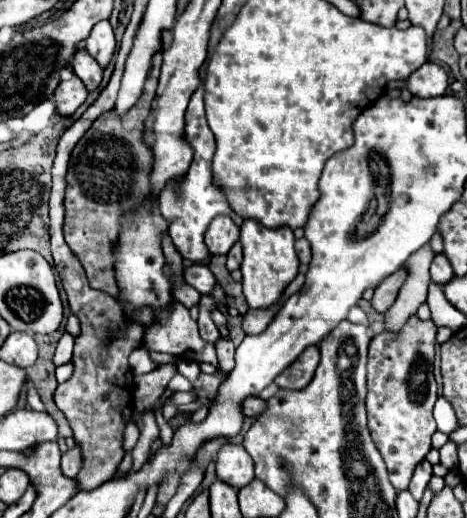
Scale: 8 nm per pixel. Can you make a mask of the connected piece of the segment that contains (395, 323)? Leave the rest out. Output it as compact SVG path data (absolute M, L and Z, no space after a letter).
M422 247L404 263L408 267L408 279L404 287L400 287L398 299L394 305L386 311L386 329L400 329L412 313L420 307L420 303L426 301L426 291L430 283L430 263L432 263L434 251L430 247Z

